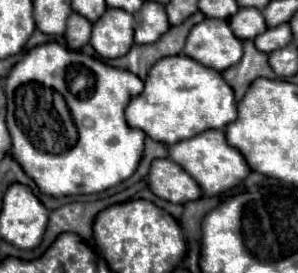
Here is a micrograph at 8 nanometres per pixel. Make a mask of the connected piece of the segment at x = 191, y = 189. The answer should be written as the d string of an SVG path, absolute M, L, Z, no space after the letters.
M170 158L152 162L148 172L148 186L158 198L172 204L186 204L202 196L202 190L194 178L184 168L176 166L176 162Z

